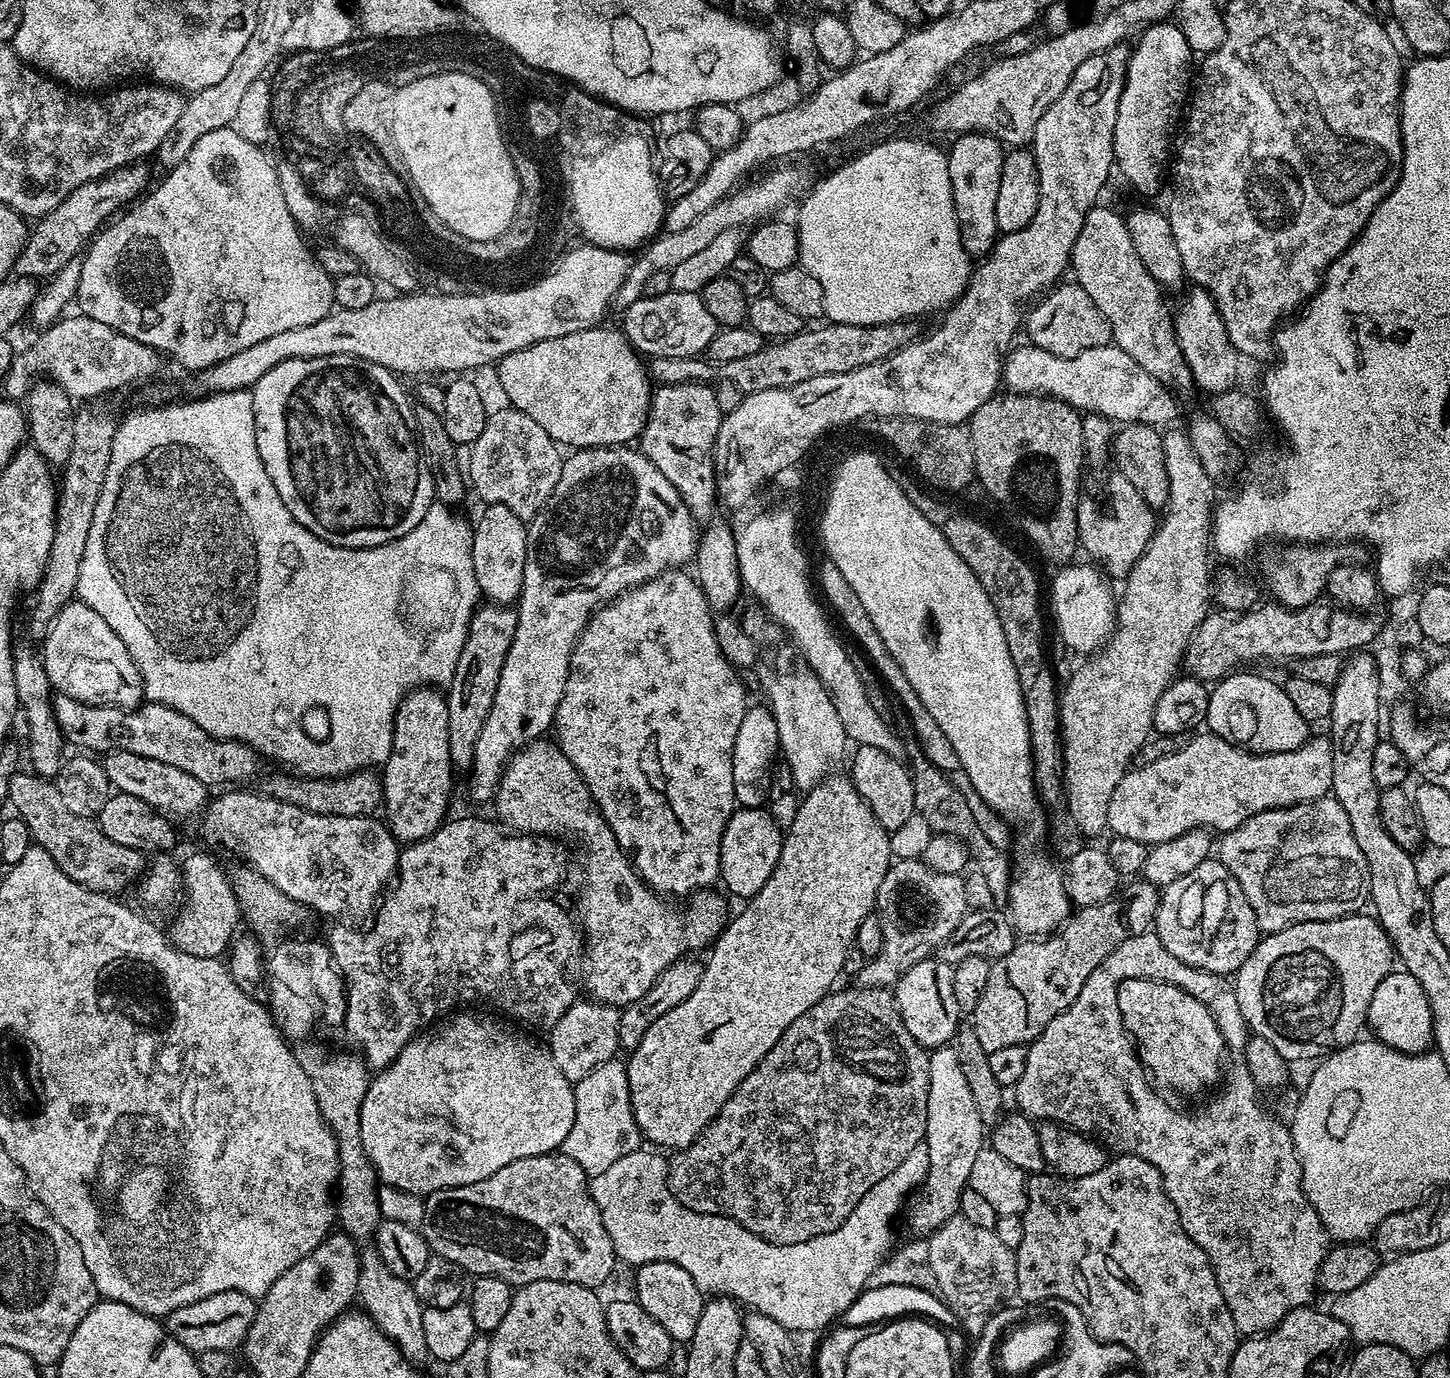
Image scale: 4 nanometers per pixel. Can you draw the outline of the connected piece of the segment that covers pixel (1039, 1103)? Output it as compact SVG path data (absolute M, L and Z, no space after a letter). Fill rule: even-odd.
M1149 930L1142 933L1141 936L1126 938L1126 942L1122 942L1122 946L1118 946L1118 950L1114 950L1114 954L1110 954L1107 964L1098 970L1094 970L1094 974L1090 974L1090 978L1086 978L1086 986L1082 986L1082 994L1078 994L1078 998L1074 998L1072 1005L1062 1014L1058 1014L1058 1018L1054 1018L1054 1022L1050 1022L1050 1026L1046 1026L1042 1030L1042 1034L1037 1040L1033 1040L1031 1044L1027 1045L1028 1057L1026 1058L1026 1070L1022 1070L1022 1078L1018 1078L1018 1082L1014 1086L1016 1100L1020 1103L1017 1104L1019 1111L1036 1122L1055 1122L1061 1126L1067 1125L1069 1129L1085 1133L1089 1137L1100 1137L1109 1149L1116 1148L1112 1150L1115 1150L1117 1153L1141 1156L1144 1160L1151 1162L1160 1171L1160 1176L1164 1179L1164 1189L1168 1192L1170 1202L1174 1202L1174 1210L1178 1210L1178 1218L1188 1232L1188 1237L1198 1246L1202 1246L1202 1250L1210 1258L1212 1269L1218 1282L1218 1290L1222 1290L1222 1298L1230 1310L1230 1318L1234 1318L1234 1326L1236 1327L1237 1333L1241 1337L1251 1338L1270 1332L1273 1328L1277 1328L1280 1325L1282 1318L1286 1318L1286 1314L1290 1314L1296 1308L1309 1307L1313 1303L1312 1295L1318 1292L1320 1267L1330 1247L1328 1231L1324 1228L1324 1224L1320 1220L1320 1215L1316 1212L1316 1207L1308 1201L1308 1196L1304 1193L1304 1179L1302 1178L1300 1156L1296 1153L1296 1147L1292 1141L1292 1133L1289 1125L1285 1121L1283 1124L1278 1117L1271 1116L1260 1105L1260 1100L1256 1097L1258 1095L1256 1083L1252 1081L1250 1074L1246 1070L1232 1072L1229 1076L1227 1073L1222 1080L1222 1087L1224 1086L1224 1089L1209 1104L1202 1105L1197 1112L1179 1112L1178 1109L1171 1108L1159 1096L1161 1093L1150 1083L1149 1073L1141 1063L1137 1049L1134 1047L1134 1041L1127 1029L1124 1028L1122 1014L1119 1013L1116 988L1125 979L1134 979L1136 977L1161 980L1173 984L1188 994L1192 994L1194 998L1198 998L1199 1002L1204 1003L1209 1008L1214 1022L1220 1028L1225 1049L1229 1053L1243 1053L1245 1046L1248 1044L1250 1029L1246 1018L1242 1018L1242 1009L1238 1006L1235 987L1223 976L1219 976L1213 972L1207 972L1201 968L1195 968L1178 958L1174 958L1174 954L1170 954L1170 950L1166 950L1162 946L1162 942L1157 938L1155 931Z

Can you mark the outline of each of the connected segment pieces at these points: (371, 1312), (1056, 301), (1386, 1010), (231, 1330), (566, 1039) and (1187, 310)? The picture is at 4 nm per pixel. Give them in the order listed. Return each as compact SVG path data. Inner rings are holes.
M368 1246L360 1256L360 1273L356 1276L356 1288L360 1291L361 1302L364 1303L361 1304L363 1311L367 1312L368 1317L396 1343L401 1354L413 1362L427 1361L429 1354L426 1333L422 1331L425 1306L415 1296L413 1285L390 1271L375 1247Z
M1063 284L1053 287L1033 310L1031 343L1055 356L1082 354L1082 350L1113 343L1108 319L1104 317L1102 310L1098 310L1098 306L1094 306L1094 298L1090 298L1090 294L1086 294L1080 284Z
M1393 970L1386 978L1382 978L1382 982L1378 982L1378 990L1374 990L1374 998L1370 998L1366 1024L1369 1029L1372 1027L1371 1035L1375 1039L1399 1052L1419 1054L1429 1051L1434 1044L1426 990L1418 986L1418 978L1403 970Z
M226 1290L222 1294L210 1294L210 1298L202 1298L202 1302L180 1306L166 1318L166 1327L174 1339L182 1342L182 1346L186 1346L194 1354L206 1350L232 1352L243 1345L250 1330L250 1322L254 1322L256 1306L257 1301L253 1297L238 1290Z
M584 998L570 1005L566 1014L558 1018L558 1022L547 1033L546 1048L558 1070L562 1070L562 1074L566 1074L568 1080L575 1082L586 1078L590 1070L594 1070L599 1064L604 1064L617 1055L620 1048L618 1038L620 1014L619 1007L597 1004L591 999Z
M1195 286L1189 287L1184 294L1180 309L1174 312L1174 327L1193 385L1207 394L1233 391L1240 376L1242 357L1230 342L1230 334L1226 334L1226 326L1216 309L1216 300L1204 288Z

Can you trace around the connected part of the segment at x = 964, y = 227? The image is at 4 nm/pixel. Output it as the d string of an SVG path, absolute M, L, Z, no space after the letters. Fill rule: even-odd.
M970 132L955 137L952 149L947 149L952 197L956 203L956 218L962 246L973 258L991 252L998 239L994 206L998 198L998 182L1002 182L1002 162L1005 149L999 140L983 132Z

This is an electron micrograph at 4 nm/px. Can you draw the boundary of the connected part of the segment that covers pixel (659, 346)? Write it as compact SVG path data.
M667 292L657 296L643 295L640 299L631 304L629 308L623 309L624 325L622 331L624 337L632 344L637 352L645 357L651 358L690 358L691 356L699 357L708 347L718 331L718 325L714 314L706 310L703 295L694 292Z

